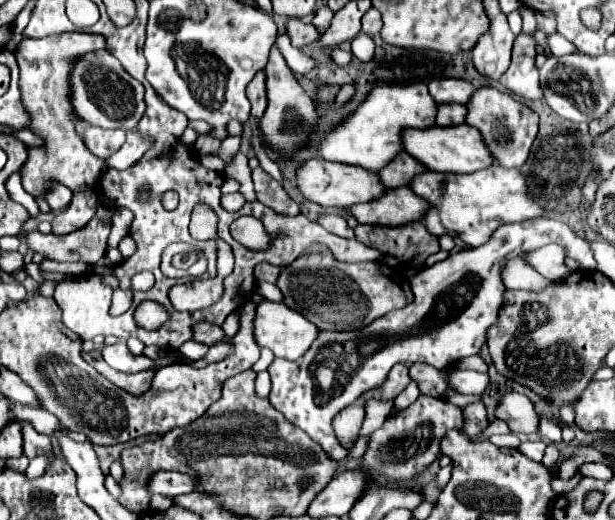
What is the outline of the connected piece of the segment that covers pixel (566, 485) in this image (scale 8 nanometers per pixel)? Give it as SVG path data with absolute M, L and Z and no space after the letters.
M579 471L574 474L571 480L562 480L558 476L555 476L551 482L551 486L556 494L566 494L567 492L573 490L575 486L577 486L581 478L582 475Z

